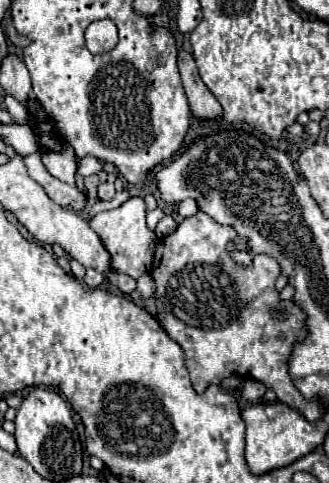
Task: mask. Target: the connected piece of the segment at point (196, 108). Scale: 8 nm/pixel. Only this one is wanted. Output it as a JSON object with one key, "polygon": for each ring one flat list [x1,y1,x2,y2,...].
{"polygon":[[179,53,179,73,181,73,181,81,189,99,189,107,191,113,197,119,219,119,223,117,223,109,219,105,219,101,213,97,213,93,205,87,205,83,201,81,199,73,197,73,197,65,191,53]]}

